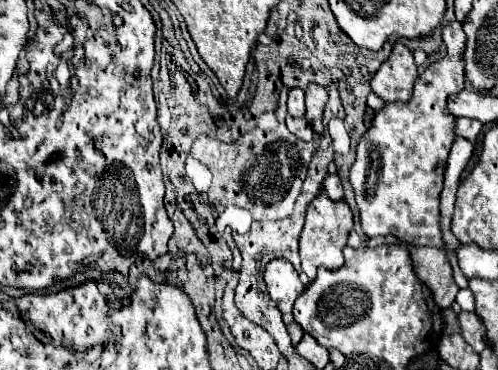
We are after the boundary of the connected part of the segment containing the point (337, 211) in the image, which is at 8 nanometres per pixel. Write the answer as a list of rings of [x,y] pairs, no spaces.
[[[318,194],[308,204],[306,222],[300,234],[300,260],[302,260],[302,270],[306,272],[310,282],[316,278],[316,272],[320,266],[330,266],[332,270],[336,270],[338,266],[344,266],[342,248],[346,246],[352,226],[354,226],[354,216],[350,206],[344,200],[334,202],[328,198],[328,194]]]

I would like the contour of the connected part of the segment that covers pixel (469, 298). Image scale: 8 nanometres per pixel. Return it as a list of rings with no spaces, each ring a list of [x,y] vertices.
[[[464,288],[464,290],[458,292],[456,302],[460,304],[462,310],[466,310],[466,312],[474,312],[474,294],[472,294],[468,288]]]

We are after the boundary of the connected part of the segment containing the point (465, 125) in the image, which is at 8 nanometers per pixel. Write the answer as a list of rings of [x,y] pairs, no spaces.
[[[456,118],[454,120],[454,126],[456,126],[456,134],[458,136],[464,136],[468,140],[476,140],[480,128],[482,128],[482,122],[478,120],[472,120],[472,118]]]

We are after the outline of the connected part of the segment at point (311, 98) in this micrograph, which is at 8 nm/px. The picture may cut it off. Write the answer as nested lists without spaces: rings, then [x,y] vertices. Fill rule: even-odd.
[[[310,84],[306,88],[306,118],[312,124],[316,134],[324,132],[322,126],[322,112],[324,112],[324,104],[328,100],[328,92],[324,86],[318,84]]]

